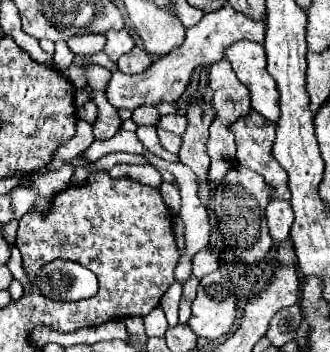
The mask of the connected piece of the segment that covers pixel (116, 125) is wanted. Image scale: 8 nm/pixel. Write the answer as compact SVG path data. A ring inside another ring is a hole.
M92 91L92 101L98 105L98 119L94 123L94 137L96 139L110 139L122 127L118 109L112 107L108 103L106 95L100 91Z

